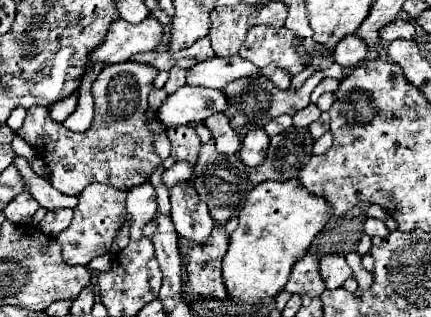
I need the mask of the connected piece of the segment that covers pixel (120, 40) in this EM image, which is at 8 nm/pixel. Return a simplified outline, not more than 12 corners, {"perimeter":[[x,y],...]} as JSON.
{"perimeter":[[152,16],[140,24],[120,18],[102,46],[98,62],[126,62],[132,54],[162,44],[162,24]]}

